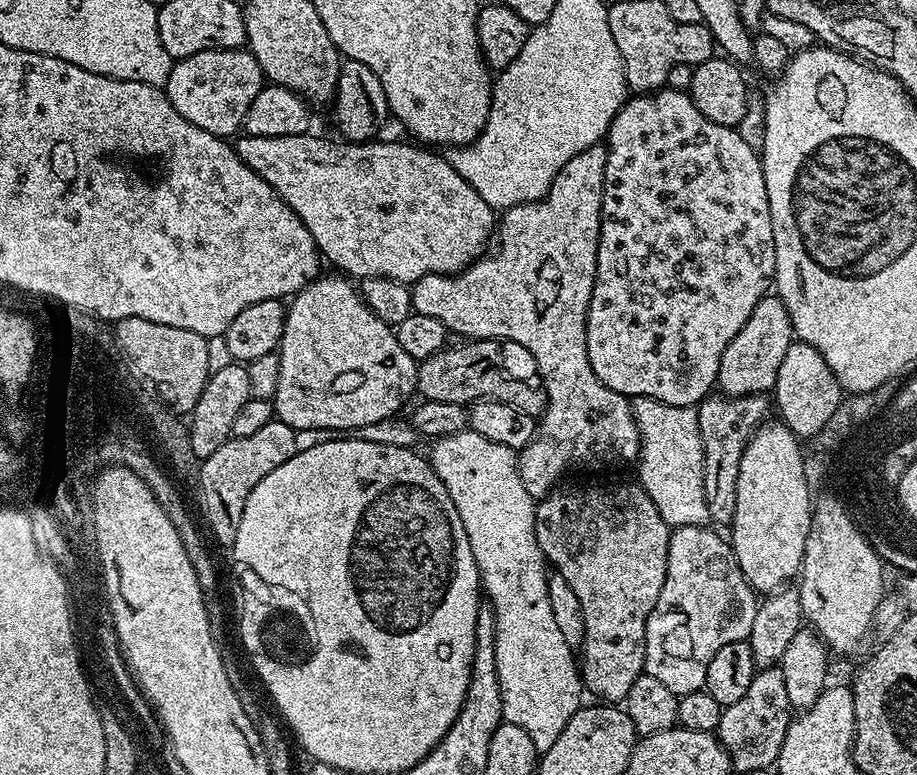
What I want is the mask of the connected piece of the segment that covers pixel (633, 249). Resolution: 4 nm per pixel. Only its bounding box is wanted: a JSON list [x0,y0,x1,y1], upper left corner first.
[586,86,776,406]

